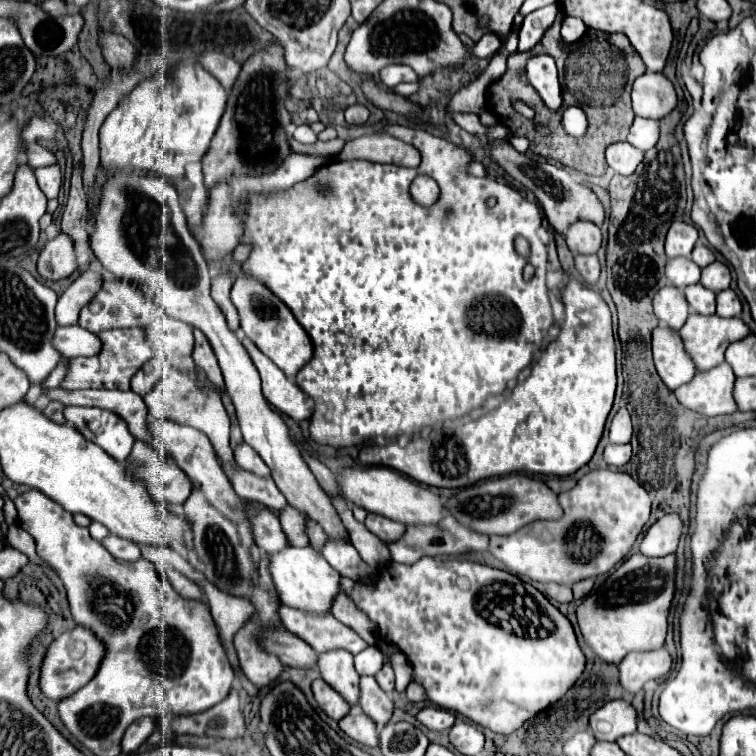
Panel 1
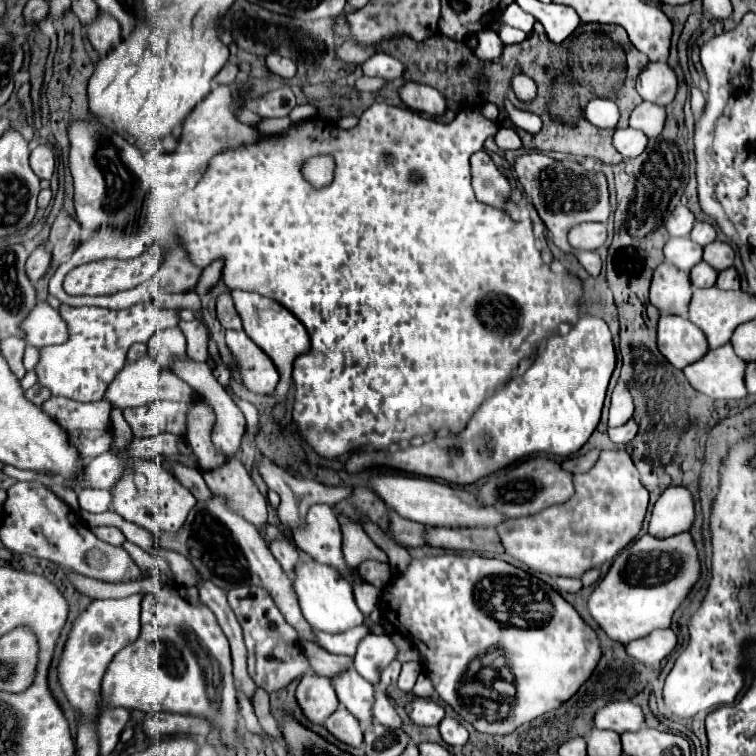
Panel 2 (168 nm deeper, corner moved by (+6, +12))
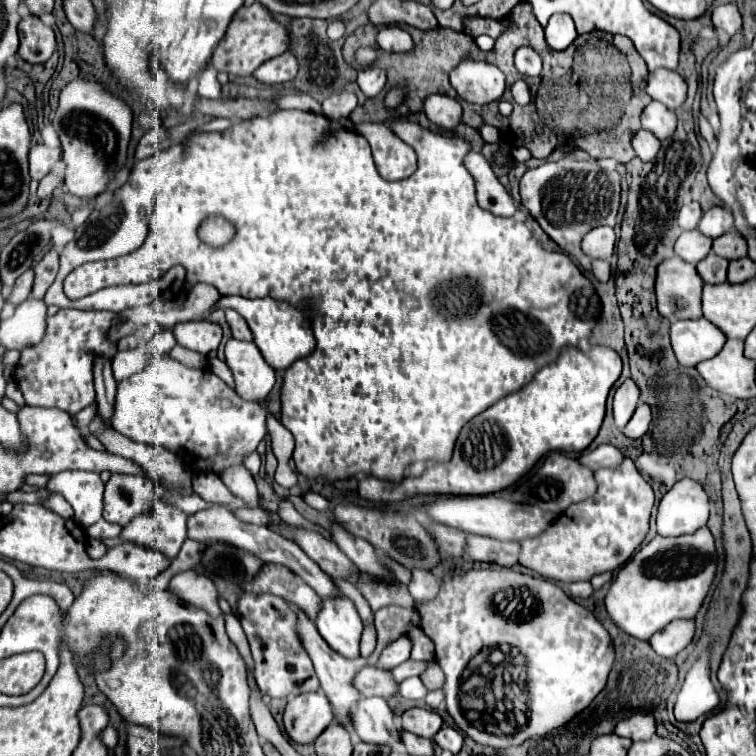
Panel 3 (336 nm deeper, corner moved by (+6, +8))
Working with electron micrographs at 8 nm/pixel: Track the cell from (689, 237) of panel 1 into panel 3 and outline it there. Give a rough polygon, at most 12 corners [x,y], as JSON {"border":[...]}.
{"border":[[688,202],[678,212],[682,230],[694,230],[702,208]]}

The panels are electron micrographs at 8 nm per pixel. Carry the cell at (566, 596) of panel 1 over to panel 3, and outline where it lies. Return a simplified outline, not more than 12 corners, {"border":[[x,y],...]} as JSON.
{"border":[[574,582],[568,586],[574,598],[590,598],[594,588],[590,582]]}

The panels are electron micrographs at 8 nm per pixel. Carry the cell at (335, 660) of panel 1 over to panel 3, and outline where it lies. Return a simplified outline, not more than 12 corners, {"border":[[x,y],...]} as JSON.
{"border":[[362,698],[352,716],[360,740],[392,748],[402,732],[384,698]]}

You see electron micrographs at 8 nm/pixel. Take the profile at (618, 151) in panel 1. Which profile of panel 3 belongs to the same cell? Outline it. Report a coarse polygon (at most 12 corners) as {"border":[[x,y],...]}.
{"border":[[638,130],[632,138],[636,156],[654,160],[660,140],[648,130]]}

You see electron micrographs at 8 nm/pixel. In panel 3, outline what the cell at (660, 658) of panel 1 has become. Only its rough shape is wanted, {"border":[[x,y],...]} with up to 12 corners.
{"border":[[672,620],[650,638],[658,656],[674,658],[692,642],[694,620]]}

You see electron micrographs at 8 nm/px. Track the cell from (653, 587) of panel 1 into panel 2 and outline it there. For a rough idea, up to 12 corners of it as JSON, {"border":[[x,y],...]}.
{"border":[[688,532],[644,534],[588,598],[608,638],[668,628],[698,576]]}

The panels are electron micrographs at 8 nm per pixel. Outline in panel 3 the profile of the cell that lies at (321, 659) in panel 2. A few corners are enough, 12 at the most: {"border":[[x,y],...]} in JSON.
{"border":[[372,666],[356,674],[354,684],[362,696],[398,694],[392,672]]}

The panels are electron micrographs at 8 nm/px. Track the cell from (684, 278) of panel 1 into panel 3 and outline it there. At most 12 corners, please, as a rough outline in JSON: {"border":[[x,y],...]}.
{"border":[[698,230],[682,232],[674,250],[696,264],[712,250],[710,236]]}

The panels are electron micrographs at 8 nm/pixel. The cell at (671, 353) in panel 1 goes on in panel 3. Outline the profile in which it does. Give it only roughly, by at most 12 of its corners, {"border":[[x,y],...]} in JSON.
{"border":[[706,318],[672,324],[682,366],[714,358],[726,334]]}

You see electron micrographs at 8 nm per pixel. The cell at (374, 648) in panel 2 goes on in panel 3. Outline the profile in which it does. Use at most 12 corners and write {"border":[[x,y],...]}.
{"border":[[408,636],[388,644],[378,668],[392,670],[406,662],[412,652]]}

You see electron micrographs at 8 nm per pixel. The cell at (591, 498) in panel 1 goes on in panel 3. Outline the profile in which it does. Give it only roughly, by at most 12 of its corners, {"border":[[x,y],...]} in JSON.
{"border":[[630,458],[592,498],[522,540],[560,582],[614,572],[650,528],[654,490]]}

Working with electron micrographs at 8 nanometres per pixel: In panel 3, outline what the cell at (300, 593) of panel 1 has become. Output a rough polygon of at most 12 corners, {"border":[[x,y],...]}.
{"border":[[350,598],[322,600],[316,628],[346,658],[364,626]]}

